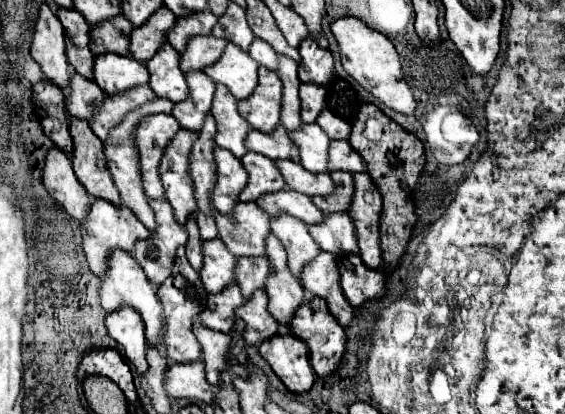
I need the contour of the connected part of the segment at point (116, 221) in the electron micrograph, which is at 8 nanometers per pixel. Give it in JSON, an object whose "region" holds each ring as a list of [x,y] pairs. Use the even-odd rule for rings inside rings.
{"region":[[[94,199],[90,213],[86,217],[86,223],[82,223],[82,235],[84,235],[84,253],[90,263],[90,271],[98,277],[104,277],[110,265],[110,253],[114,249],[122,249],[132,253],[136,241],[148,239],[152,233],[134,217],[134,213],[128,207],[114,207],[112,203],[106,203],[104,199]],[[102,253],[106,253],[106,267],[102,269]]]}

